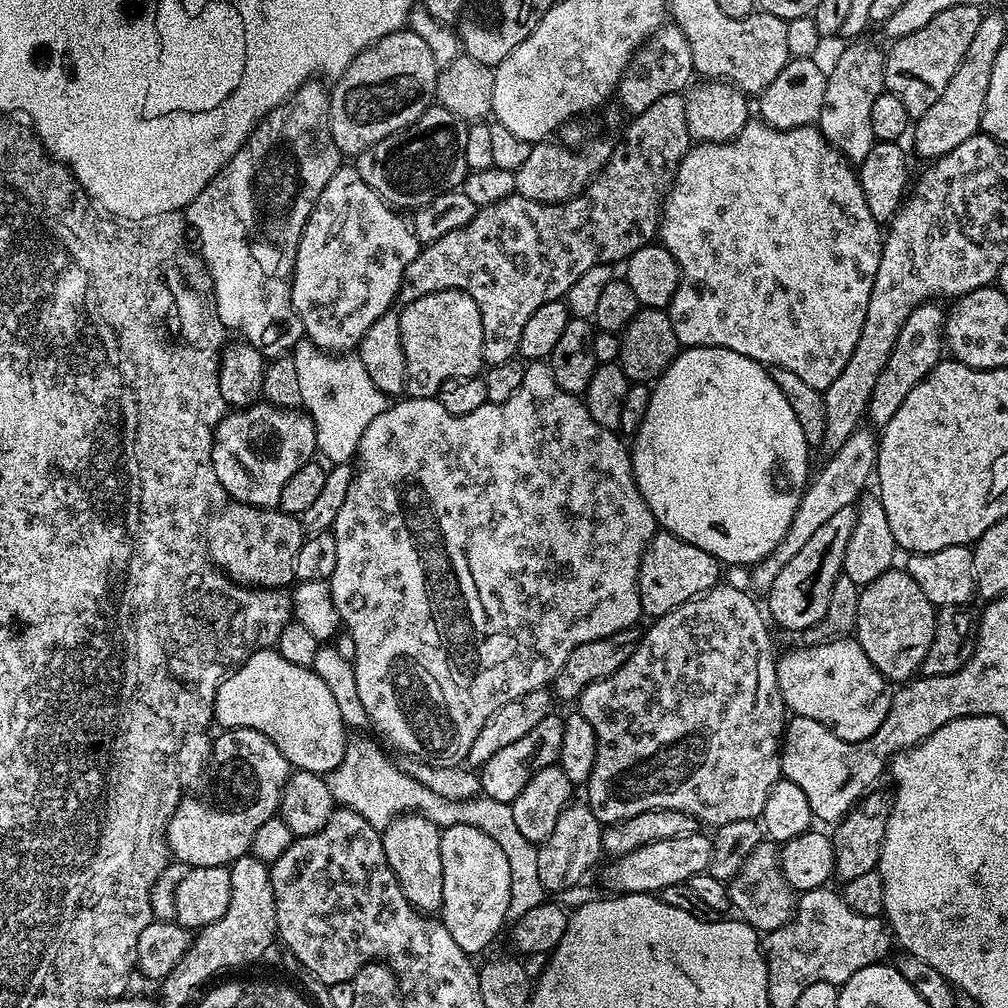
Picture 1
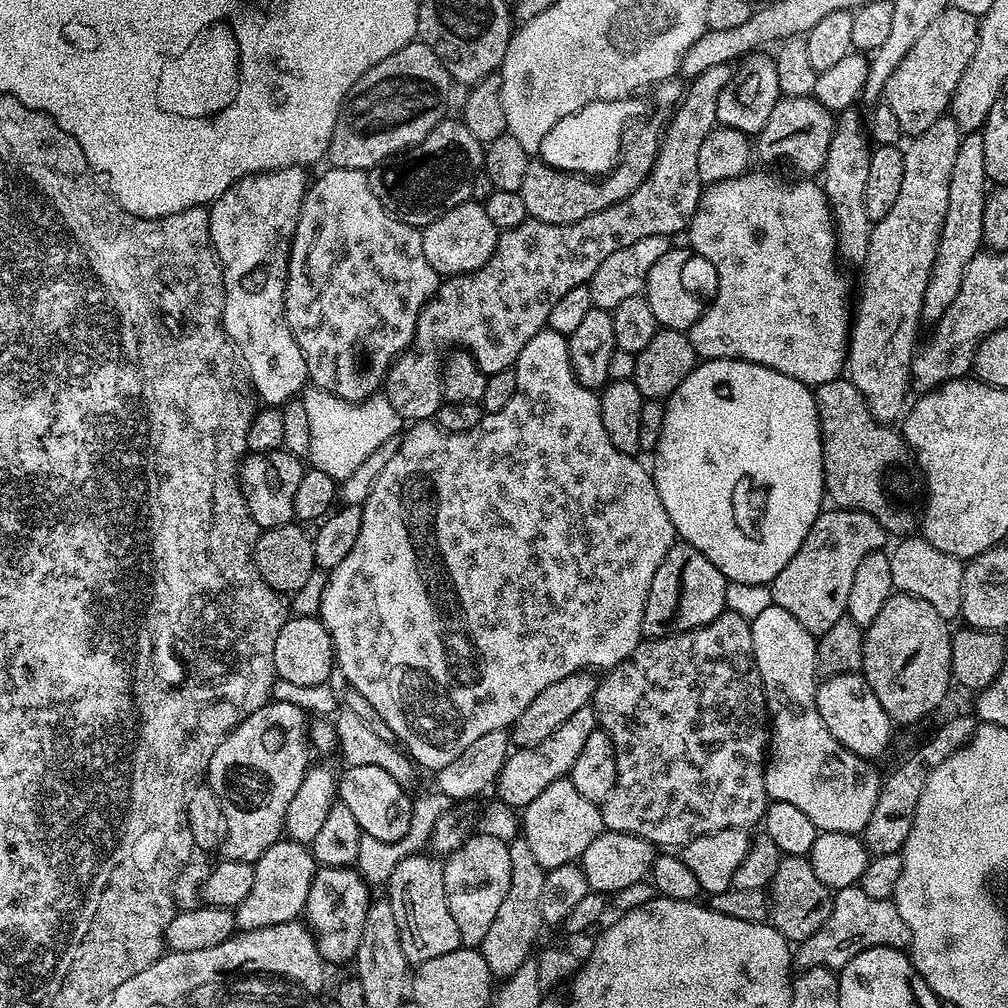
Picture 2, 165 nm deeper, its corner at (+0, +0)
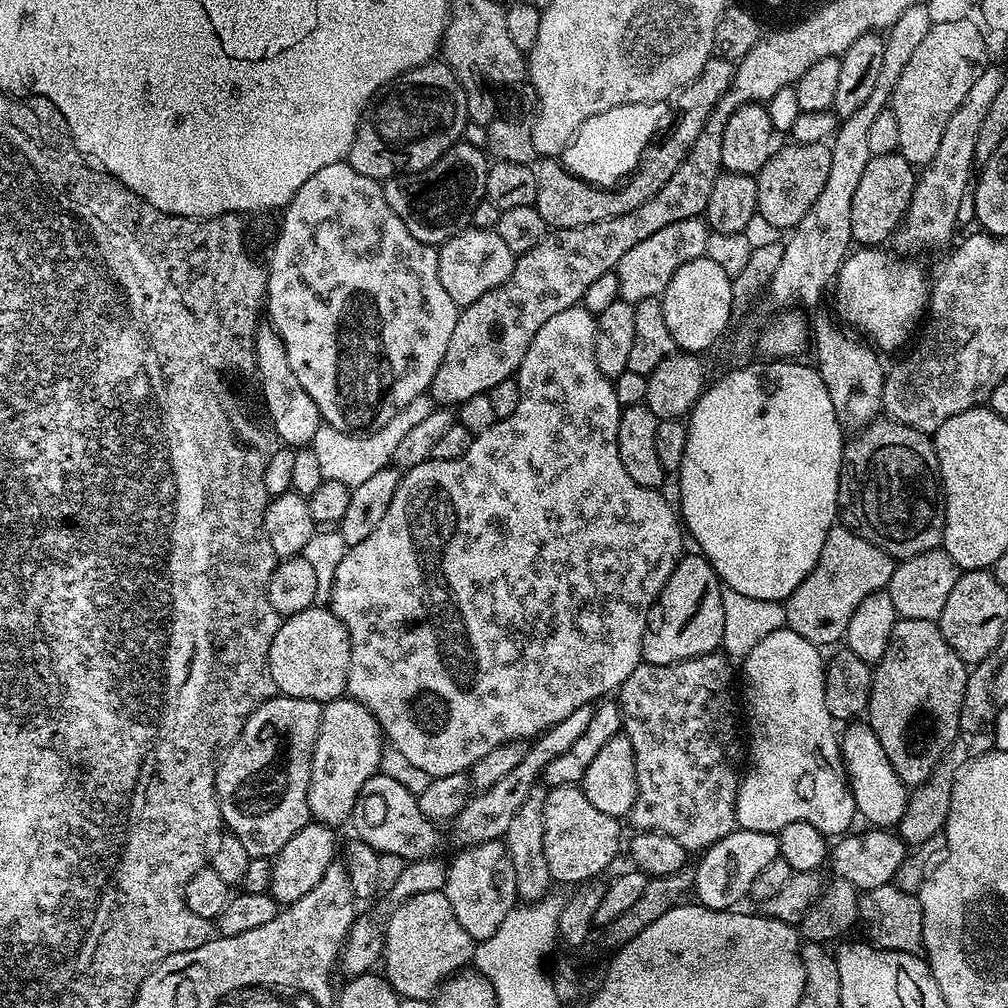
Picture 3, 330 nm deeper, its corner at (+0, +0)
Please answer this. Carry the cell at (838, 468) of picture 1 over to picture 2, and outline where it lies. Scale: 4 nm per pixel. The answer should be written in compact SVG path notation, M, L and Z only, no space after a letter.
M945 114L921 136L913 136L903 149L902 190L890 214L875 221L862 265L864 289L860 305L855 305L848 337L846 378L862 394L875 420L896 422L909 403L912 357L918 351L916 330L921 327L922 298L930 282L942 222L946 222L946 202L950 202L950 170L958 154L962 133Z

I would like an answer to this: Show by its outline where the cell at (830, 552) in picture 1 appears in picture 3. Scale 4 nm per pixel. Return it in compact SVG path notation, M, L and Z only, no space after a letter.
M833 526L830 534L826 534L826 543L822 546L822 554L818 554L814 570L810 570L798 590L783 601L787 627L792 628L794 634L802 634L811 644L839 645L846 634L846 626L850 626L850 617L858 610L858 602L870 594L885 591L896 565L897 561L886 554L886 550L866 542L857 532Z

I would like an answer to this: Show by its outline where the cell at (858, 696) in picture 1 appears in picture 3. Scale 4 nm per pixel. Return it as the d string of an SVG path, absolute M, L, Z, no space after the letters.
M852 722L845 728L848 729L841 731L838 736L840 757L844 759L844 770L852 787L859 819L869 820L869 825L885 830L899 825L902 814L906 814L909 785L904 784L898 774L894 774L894 766L890 766L890 758L886 758L886 750L882 750L878 734L874 734L868 723Z

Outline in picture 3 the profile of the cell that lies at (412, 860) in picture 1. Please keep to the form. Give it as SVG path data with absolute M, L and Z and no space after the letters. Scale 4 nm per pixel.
M444 891L427 892L426 894L416 894L408 900L399 901L395 905L396 909L392 912L392 917L388 920L388 925L385 923L382 928L382 939L384 942L384 951L382 953L382 975L385 980L390 982L390 986L396 992L396 995L406 1000L427 1000L431 1001L439 991L441 984L445 980L451 979L456 973L467 969L473 963L474 953L477 946L477 941L470 938L470 934L466 934L466 930L462 930L462 926L458 926L458 918L454 915L454 906L450 906L450 898L446 898Z

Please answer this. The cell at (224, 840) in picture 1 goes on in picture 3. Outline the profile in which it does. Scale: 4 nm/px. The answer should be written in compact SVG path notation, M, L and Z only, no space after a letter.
M279 694L259 704L248 716L240 736L223 753L216 769L216 797L220 803L220 819L227 831L246 846L253 858L275 857L277 852L310 823L308 791L310 790L310 766L314 758L314 746L320 733L322 705L306 698L290 698Z

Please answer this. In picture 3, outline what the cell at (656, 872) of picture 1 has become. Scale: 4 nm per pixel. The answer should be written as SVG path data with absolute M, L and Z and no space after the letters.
M737 827L726 838L705 848L694 864L693 884L695 899L708 908L723 912L735 909L740 899L748 896L754 878L758 878L769 862L780 854L780 837L774 832L755 832Z

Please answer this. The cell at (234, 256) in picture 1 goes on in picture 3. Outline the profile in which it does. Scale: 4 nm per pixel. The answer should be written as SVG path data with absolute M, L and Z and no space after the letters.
M264 322L256 330L256 372L260 375L260 392L264 395L264 405L277 441L293 450L311 445L314 434L322 423L314 398L302 390L302 382L294 378L290 362L286 358L286 346L271 323Z

